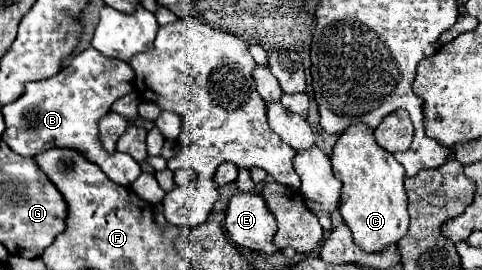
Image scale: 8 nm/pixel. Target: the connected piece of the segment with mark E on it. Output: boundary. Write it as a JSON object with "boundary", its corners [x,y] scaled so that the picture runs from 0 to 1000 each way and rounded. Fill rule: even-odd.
{"boundary":[[[539,719],[481,726],[469,770],[465,852],[494,911],[531,926],[539,941],[568,941],[577,926],[564,904],[573,815]]]}

